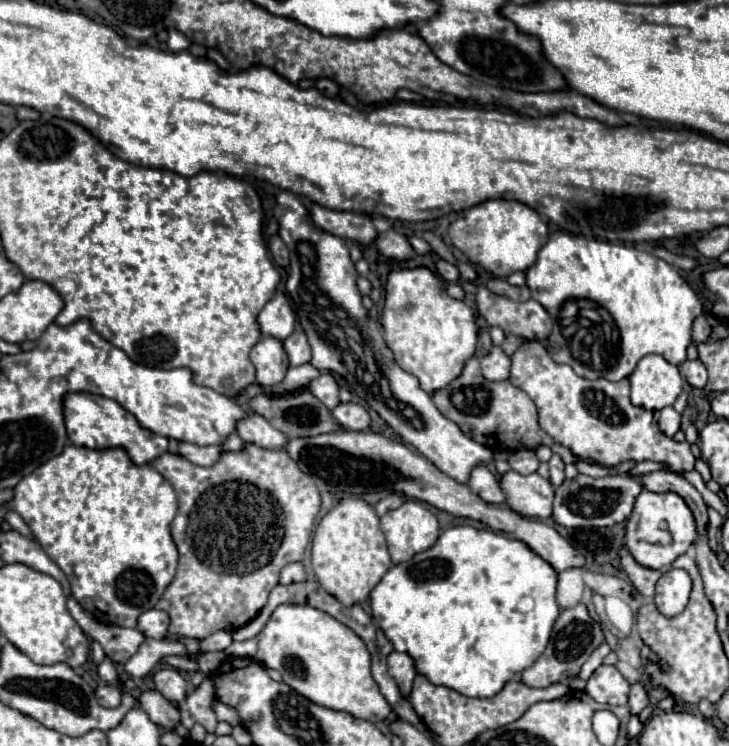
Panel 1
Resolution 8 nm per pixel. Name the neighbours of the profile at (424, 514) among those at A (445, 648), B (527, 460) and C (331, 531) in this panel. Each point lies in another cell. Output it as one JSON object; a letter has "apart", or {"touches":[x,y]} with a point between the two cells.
{"A":{"touches":[419,551]},"B":"apart","C":{"touches":[385,540]}}

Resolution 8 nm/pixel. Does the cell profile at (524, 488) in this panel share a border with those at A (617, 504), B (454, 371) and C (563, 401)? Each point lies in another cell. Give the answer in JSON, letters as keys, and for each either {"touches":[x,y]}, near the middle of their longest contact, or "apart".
{"A":{"touches":[552,503]},"B":"apart","C":"apart"}

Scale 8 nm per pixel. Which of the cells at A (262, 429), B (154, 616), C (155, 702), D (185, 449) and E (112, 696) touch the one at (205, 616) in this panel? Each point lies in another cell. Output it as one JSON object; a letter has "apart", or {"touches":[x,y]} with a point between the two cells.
{"A":{"touches":[263,447]},"B":{"touches":[169,619]},"C":"apart","D":{"touches":[199,465]},"E":"apart"}

